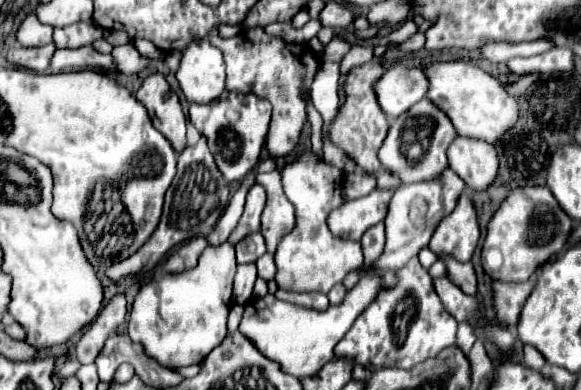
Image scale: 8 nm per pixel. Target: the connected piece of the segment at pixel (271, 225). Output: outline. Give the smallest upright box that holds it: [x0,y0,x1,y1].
[256,171,294,253]

